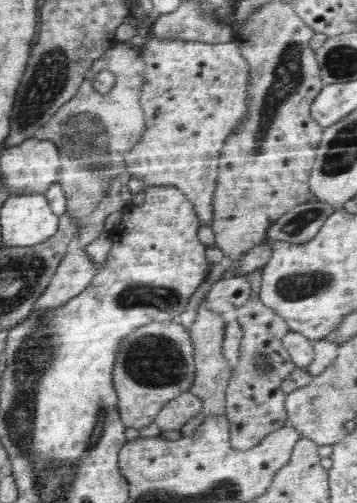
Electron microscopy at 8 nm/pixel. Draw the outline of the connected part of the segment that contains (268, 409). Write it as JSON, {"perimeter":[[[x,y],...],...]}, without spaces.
{"perimeter":[[[262,268],[246,274],[246,278],[251,282],[250,296],[235,310],[237,321],[243,330],[239,362],[232,369],[232,377],[225,396],[225,415],[231,425],[231,446],[243,451],[259,445],[264,437],[288,424],[286,392],[282,389],[282,384],[292,372],[295,372],[296,367],[288,350],[282,344],[287,333],[293,331],[291,325],[259,298],[263,282]]]}

